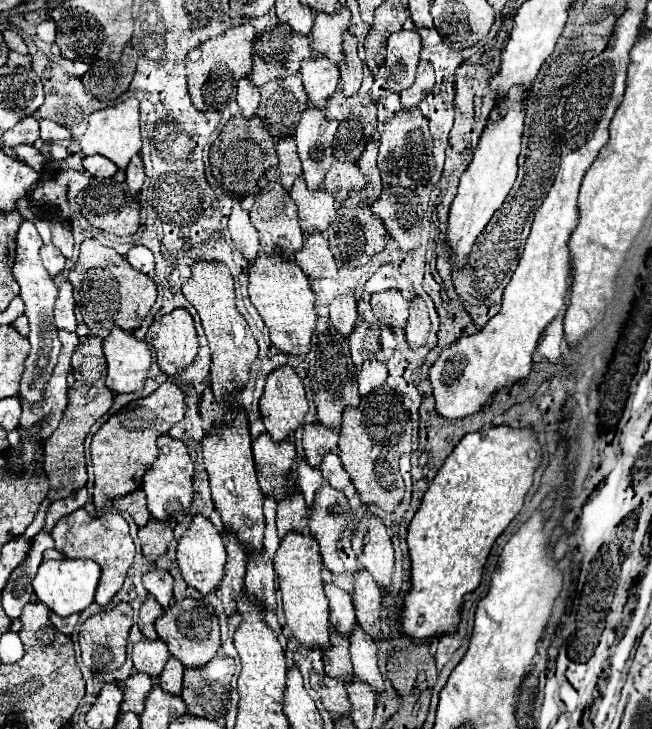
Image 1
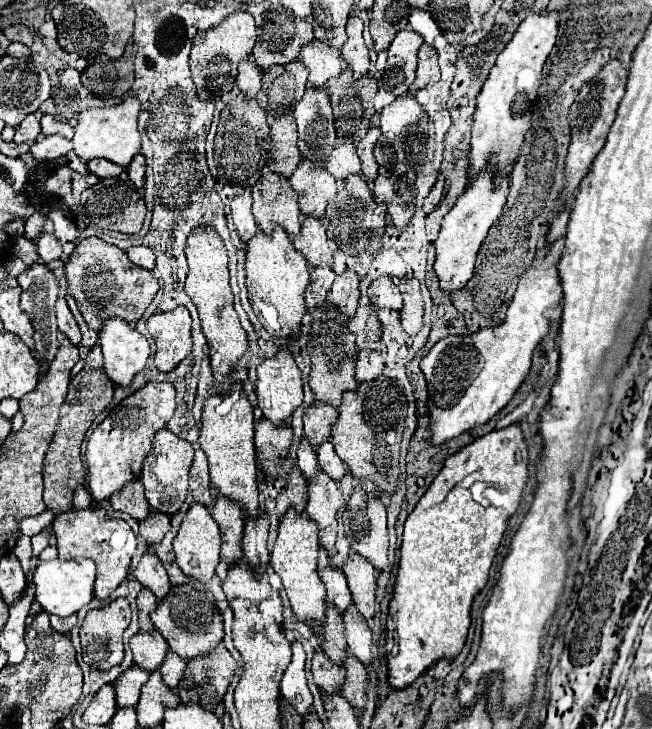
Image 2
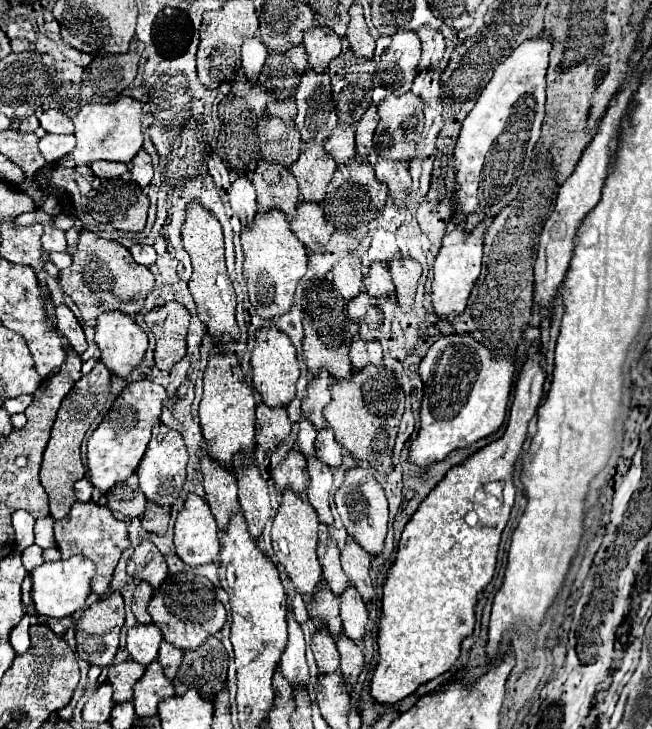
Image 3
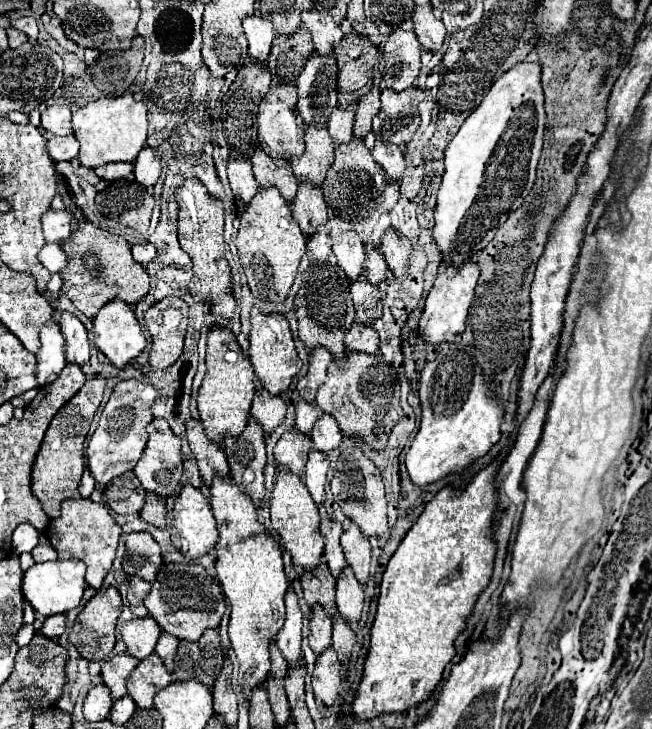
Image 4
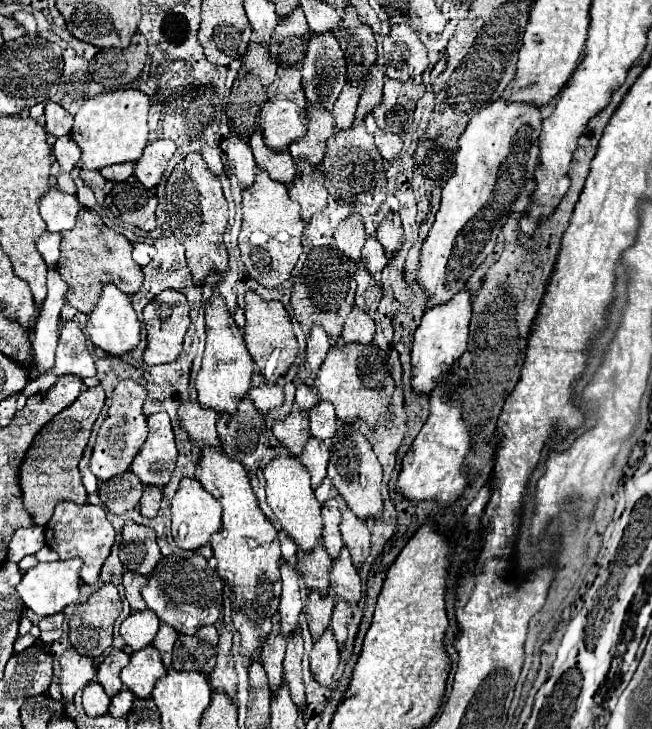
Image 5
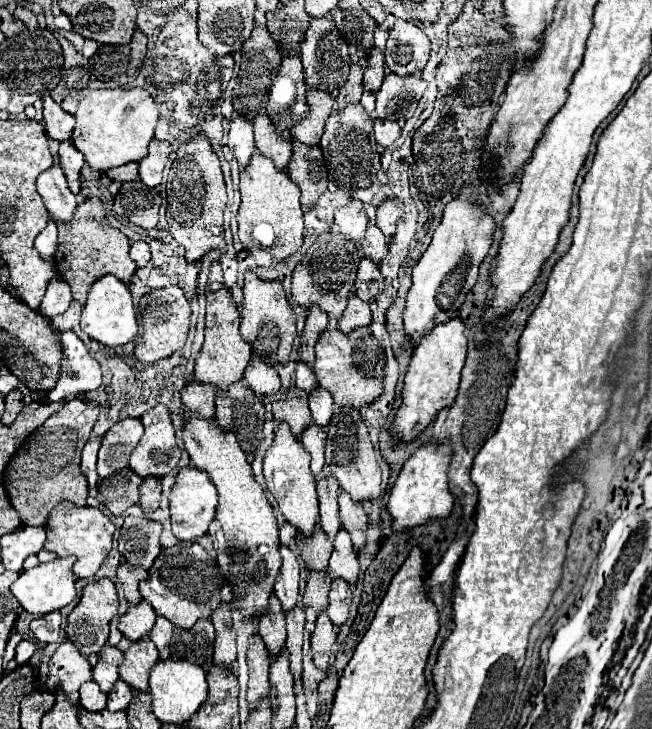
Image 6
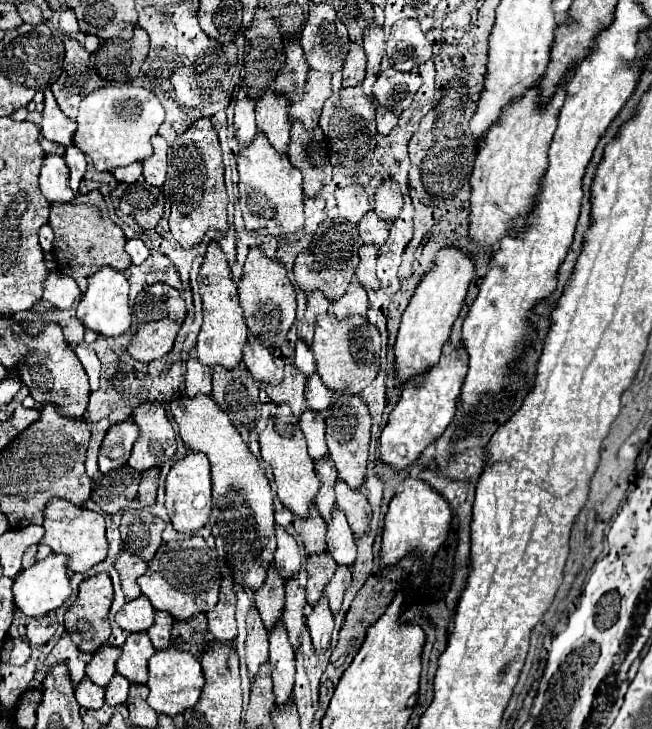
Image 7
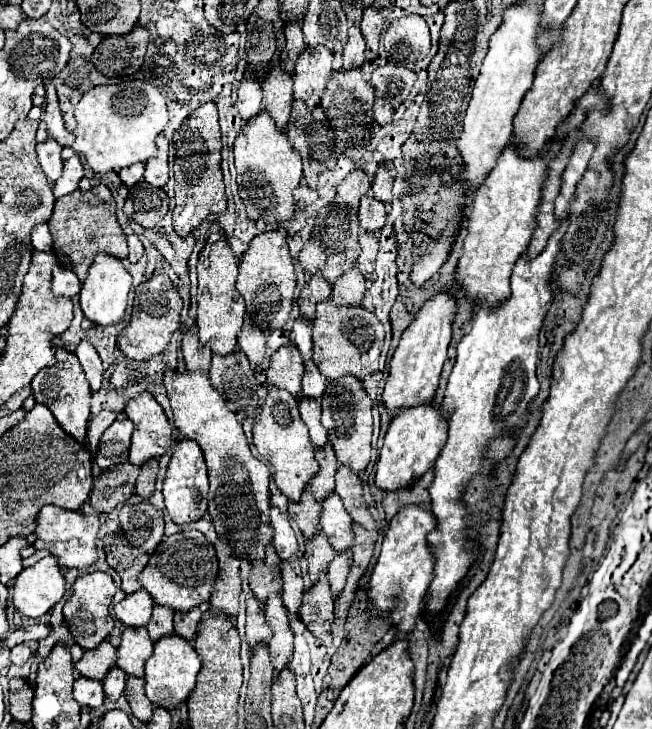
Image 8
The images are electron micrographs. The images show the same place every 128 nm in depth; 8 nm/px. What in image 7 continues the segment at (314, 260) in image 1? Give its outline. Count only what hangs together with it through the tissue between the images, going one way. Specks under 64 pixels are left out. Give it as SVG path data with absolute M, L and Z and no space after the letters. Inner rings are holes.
M292 122L290 128L290 146L288 146L288 158L290 162L302 172L304 176L304 194L306 196L316 196L320 192L320 188L324 186L324 182L328 182L332 178L332 166L328 162L328 142L324 142L324 132L316 126L316 130L304 130L304 126L300 126L300 122Z

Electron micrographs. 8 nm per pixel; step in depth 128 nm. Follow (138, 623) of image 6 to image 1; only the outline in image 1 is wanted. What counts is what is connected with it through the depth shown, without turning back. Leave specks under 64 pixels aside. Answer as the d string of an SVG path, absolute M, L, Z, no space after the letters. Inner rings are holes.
M142 638L140 642L134 644L134 650L132 650L134 668L138 672L150 674L152 678L160 676L160 672L162 672L164 664L168 662L168 658L170 658L168 646L160 638L156 638L156 640Z

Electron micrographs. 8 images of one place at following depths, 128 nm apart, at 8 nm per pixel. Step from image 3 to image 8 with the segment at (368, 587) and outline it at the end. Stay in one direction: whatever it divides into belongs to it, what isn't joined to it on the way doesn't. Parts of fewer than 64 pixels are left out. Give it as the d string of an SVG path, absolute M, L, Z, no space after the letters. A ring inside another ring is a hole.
M340 466L336 472L336 494L342 498L346 512L352 516L354 522L368 530L376 526L362 496L362 482L356 474L352 474L352 470L348 470L348 466Z

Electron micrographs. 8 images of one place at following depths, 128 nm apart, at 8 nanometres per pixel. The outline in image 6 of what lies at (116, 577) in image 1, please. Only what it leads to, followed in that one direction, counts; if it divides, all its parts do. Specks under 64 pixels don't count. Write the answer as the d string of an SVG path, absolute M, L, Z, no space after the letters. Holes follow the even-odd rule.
M60 502L48 516L48 524L46 524L48 538L44 542L44 548L58 554L58 558L64 558L64 554L74 554L76 556L74 574L78 578L92 580L112 548L114 530L116 530L114 524L102 510L90 506L78 508L72 502Z

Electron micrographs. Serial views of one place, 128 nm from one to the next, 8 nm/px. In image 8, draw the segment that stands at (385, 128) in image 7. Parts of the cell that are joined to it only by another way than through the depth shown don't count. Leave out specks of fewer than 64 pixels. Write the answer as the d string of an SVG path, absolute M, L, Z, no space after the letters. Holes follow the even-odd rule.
M376 98L374 100L374 118L376 118L376 122L380 126L390 124L392 122L392 114L394 114L394 110L392 110L388 100L384 100L384 98Z

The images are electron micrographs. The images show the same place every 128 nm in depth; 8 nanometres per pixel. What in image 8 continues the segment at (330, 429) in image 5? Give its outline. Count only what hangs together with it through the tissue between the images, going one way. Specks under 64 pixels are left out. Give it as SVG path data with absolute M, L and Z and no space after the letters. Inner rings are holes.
M312 360L304 362L304 378L302 378L302 394L310 396L310 398L320 398L326 390L326 380L320 374L320 370L316 368L316 364Z

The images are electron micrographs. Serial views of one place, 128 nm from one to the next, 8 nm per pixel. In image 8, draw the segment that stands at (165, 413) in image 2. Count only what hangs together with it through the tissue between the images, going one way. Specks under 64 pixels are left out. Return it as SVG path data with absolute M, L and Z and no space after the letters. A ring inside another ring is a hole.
M120 418L102 434L94 458L100 468L110 468L128 460L132 430L132 422L128 418Z

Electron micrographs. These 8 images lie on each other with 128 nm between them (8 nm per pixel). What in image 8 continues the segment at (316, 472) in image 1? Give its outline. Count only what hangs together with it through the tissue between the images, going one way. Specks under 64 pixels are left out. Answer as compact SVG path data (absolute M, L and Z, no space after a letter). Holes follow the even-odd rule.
M300 314L294 322L294 328L292 328L292 338L302 354L304 360L310 360L312 358L312 322Z

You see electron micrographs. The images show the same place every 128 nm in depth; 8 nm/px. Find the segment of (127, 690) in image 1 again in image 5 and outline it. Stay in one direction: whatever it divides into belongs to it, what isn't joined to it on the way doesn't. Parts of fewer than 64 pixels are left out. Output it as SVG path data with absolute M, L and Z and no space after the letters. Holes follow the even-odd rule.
M112 648L110 654L100 662L100 666L98 666L98 682L102 684L102 688L104 688L104 692L108 696L114 696L122 688L120 670L128 662L130 662L130 656L124 650L118 650L118 648Z

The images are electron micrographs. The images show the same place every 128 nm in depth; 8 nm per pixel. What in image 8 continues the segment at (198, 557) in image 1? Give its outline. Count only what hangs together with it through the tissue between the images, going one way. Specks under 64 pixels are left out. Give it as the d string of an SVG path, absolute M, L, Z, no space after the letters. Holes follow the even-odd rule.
M186 438L186 440L180 440L176 444L176 450L174 450L172 460L168 464L168 470L166 470L162 492L164 492L164 500L166 500L166 510L176 524L196 522L206 514L206 508L208 508L208 474L206 474L202 450L200 450L200 446L196 446L196 442Z

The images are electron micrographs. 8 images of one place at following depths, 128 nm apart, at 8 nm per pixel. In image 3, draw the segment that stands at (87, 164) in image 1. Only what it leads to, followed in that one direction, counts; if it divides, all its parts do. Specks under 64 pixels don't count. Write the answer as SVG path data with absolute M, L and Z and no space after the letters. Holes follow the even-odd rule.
M94 162L90 164L90 168L98 178L118 178L128 172L128 166L122 162Z

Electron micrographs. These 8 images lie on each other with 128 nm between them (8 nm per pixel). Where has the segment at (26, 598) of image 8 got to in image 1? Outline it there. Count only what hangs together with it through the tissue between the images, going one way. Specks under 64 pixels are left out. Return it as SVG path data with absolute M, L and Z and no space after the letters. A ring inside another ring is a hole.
M76 558L76 560L46 560L40 564L38 574L32 580L34 592L42 604L48 606L58 616L70 616L70 614L80 614L94 602L94 592L98 586L100 578L100 566L94 560L88 558Z

